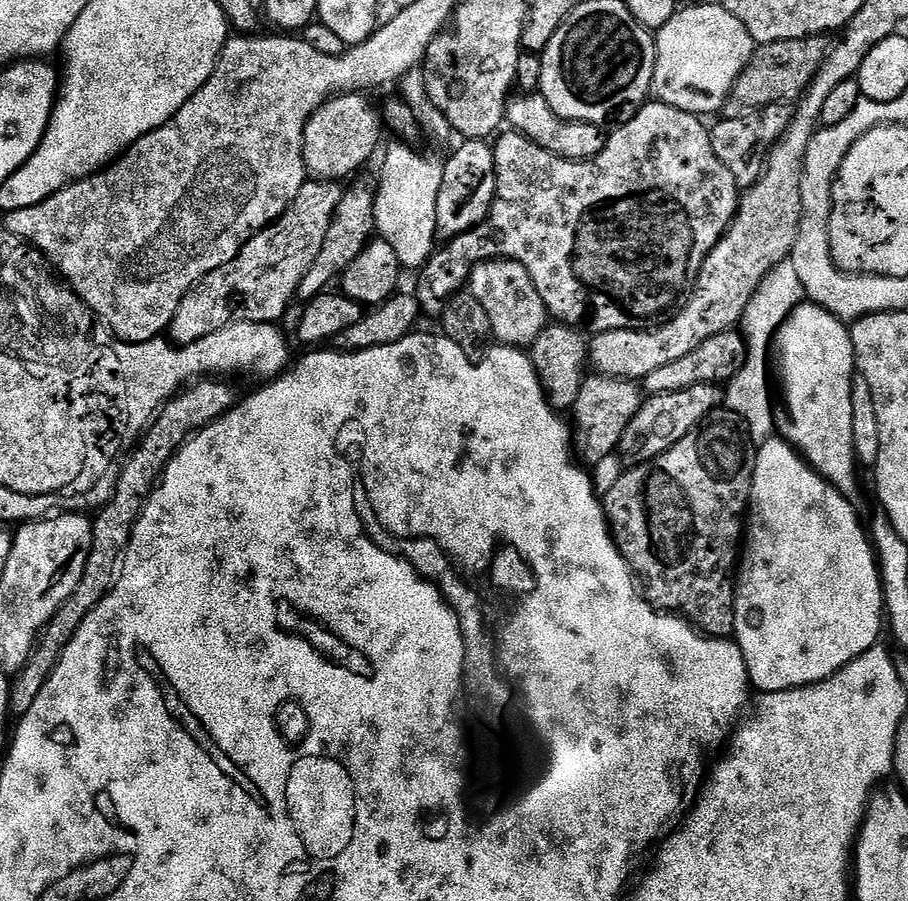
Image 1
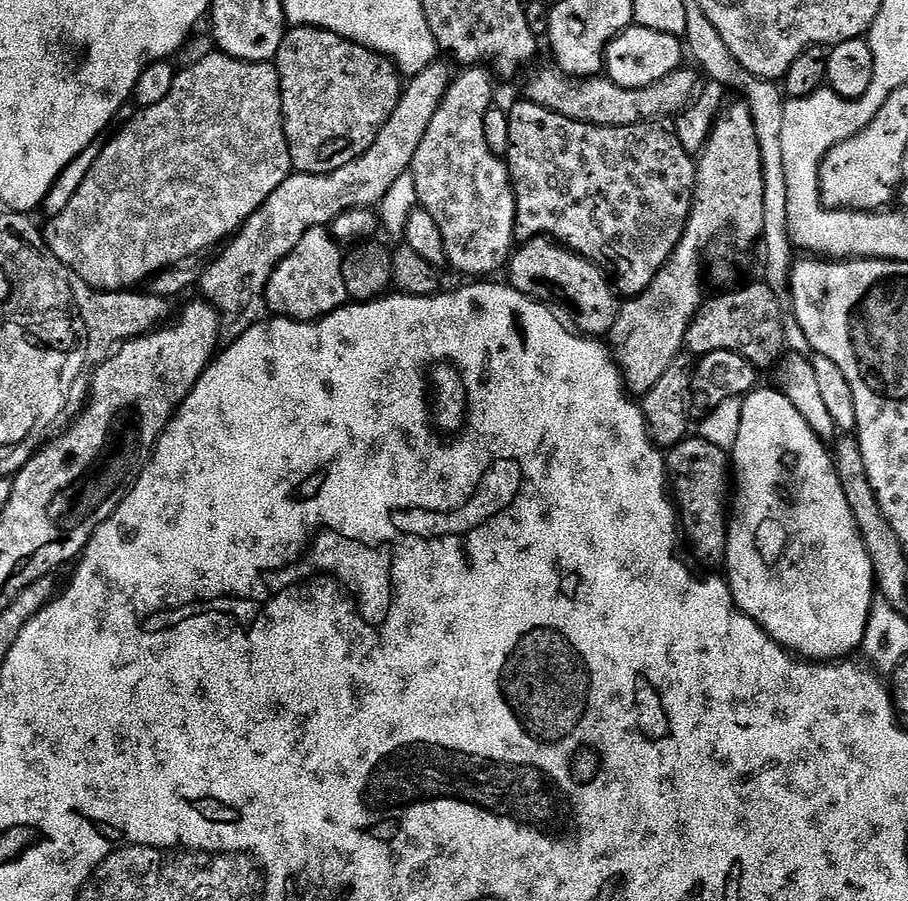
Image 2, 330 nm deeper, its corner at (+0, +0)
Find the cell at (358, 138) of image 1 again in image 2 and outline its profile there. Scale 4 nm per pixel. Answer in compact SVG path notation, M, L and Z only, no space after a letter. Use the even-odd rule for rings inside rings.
M289 27L274 63L280 79L284 133L292 167L297 173L330 174L346 166L346 162L354 162L354 158L366 154L400 101L402 76L389 57L377 55L324 28Z

